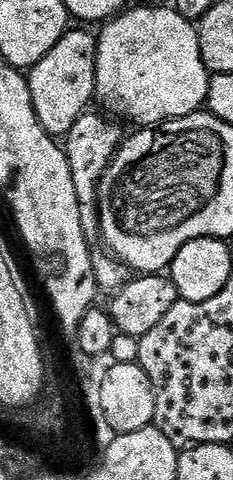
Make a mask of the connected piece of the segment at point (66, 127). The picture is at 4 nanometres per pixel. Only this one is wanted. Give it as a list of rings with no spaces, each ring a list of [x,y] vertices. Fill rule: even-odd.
[[[68,30],[30,69],[27,85],[33,98],[33,110],[41,122],[41,126],[51,136],[66,137],[72,126],[80,120],[89,105],[95,100],[95,63],[97,62],[97,40],[94,35],[87,32]]]

